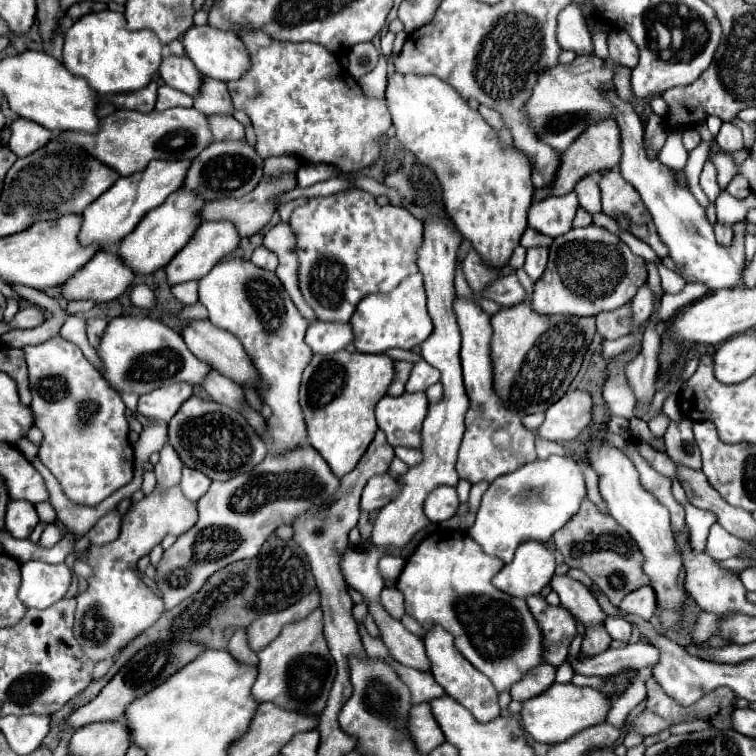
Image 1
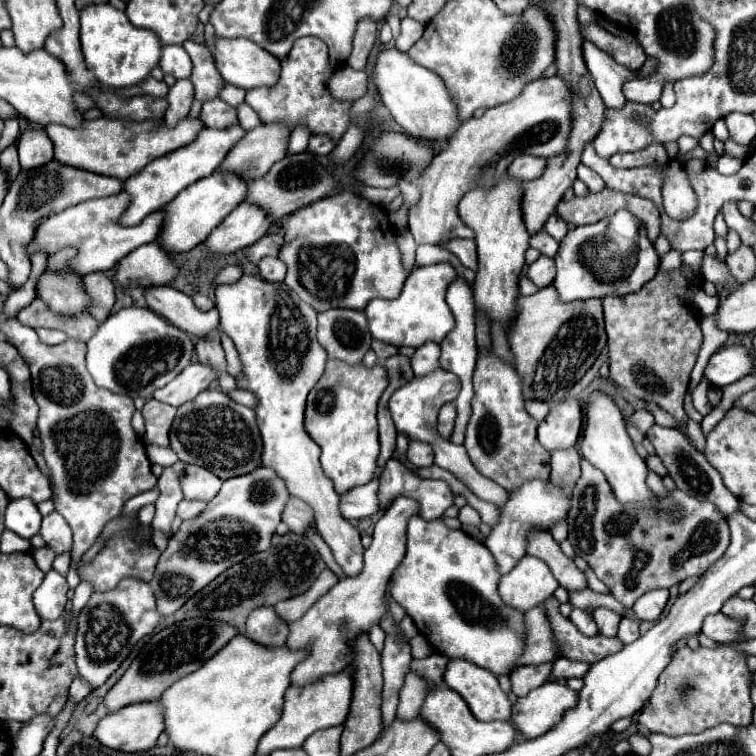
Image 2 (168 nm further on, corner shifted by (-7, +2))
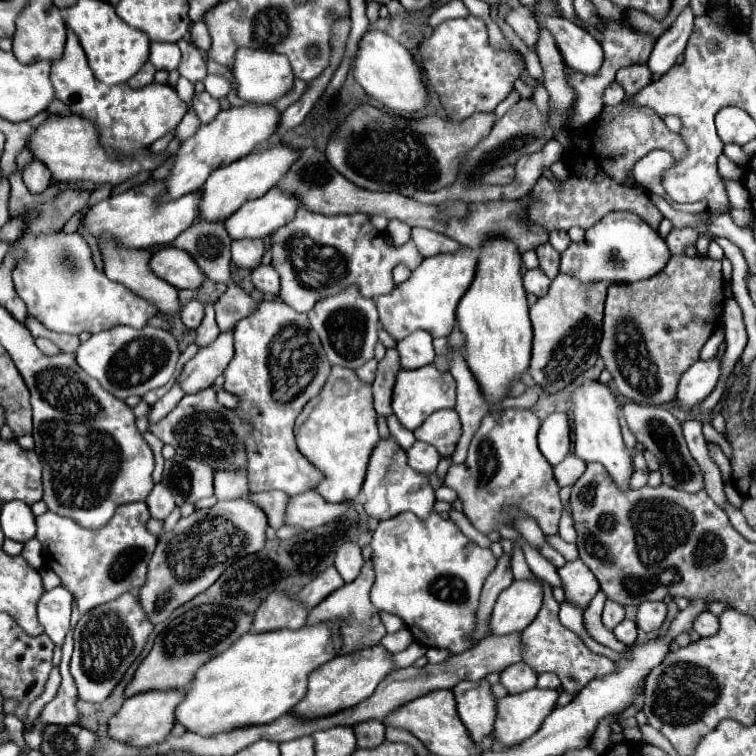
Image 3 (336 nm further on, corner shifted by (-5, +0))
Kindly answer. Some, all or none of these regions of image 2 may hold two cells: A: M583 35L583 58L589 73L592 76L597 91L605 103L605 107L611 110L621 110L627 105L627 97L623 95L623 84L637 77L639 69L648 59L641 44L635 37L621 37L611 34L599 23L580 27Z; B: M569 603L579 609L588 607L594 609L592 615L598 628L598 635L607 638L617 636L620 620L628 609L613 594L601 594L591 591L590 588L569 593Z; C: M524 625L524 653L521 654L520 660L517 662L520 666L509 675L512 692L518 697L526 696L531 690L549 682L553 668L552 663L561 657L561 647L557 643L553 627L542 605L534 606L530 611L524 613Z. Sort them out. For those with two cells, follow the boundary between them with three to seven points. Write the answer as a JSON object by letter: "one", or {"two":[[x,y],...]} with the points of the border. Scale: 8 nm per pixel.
{"A":{"two":[[584,40],[589,39],[619,63],[637,71]]},"B":{"two":[[594,609],[599,606],[606,606],[621,616]]},"C":{"two":[[551,663],[543,662],[520,665]]}}

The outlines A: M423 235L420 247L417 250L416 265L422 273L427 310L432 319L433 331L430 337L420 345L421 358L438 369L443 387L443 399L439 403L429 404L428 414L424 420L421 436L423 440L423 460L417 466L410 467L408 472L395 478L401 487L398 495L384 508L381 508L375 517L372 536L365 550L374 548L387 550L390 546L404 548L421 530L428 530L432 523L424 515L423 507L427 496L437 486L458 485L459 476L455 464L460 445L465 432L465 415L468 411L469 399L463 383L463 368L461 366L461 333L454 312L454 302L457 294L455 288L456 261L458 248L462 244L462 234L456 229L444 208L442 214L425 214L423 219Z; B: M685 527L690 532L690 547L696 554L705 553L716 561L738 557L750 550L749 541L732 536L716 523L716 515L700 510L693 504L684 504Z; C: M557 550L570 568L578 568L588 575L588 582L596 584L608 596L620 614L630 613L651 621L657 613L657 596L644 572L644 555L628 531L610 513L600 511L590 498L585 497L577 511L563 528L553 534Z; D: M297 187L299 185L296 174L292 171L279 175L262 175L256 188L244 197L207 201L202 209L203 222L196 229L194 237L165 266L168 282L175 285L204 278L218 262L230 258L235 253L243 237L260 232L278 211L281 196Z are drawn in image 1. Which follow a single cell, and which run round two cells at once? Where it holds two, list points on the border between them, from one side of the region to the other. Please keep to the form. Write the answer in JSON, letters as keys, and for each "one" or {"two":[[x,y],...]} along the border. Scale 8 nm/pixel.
{"A":"one","B":{"two":[[715,523],[709,528],[704,551]]},"C":{"two":[[648,585],[642,585],[628,593],[618,606]]},"D":{"two":[[203,221],[227,219],[235,226],[242,237]]}}

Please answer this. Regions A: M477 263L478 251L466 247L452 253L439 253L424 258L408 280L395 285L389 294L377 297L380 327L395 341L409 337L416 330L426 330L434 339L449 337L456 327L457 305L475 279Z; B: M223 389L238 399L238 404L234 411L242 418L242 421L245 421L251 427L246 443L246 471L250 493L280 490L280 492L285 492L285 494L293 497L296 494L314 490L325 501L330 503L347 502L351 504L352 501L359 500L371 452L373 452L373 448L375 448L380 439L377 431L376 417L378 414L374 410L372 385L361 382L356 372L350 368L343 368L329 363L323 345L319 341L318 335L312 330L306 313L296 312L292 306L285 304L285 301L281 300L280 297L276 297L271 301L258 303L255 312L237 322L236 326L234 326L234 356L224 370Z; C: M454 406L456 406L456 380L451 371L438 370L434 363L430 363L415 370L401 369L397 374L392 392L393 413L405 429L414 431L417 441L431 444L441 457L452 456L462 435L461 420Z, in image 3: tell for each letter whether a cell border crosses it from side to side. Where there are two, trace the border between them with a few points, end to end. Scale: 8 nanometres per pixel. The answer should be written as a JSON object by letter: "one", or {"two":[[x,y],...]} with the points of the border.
{"A":"one","B":{"two":[[332,365],[324,385],[303,406],[293,425],[296,449],[321,474],[314,489]]},"C":{"two":[[453,409],[443,408],[434,411],[413,430]]}}

